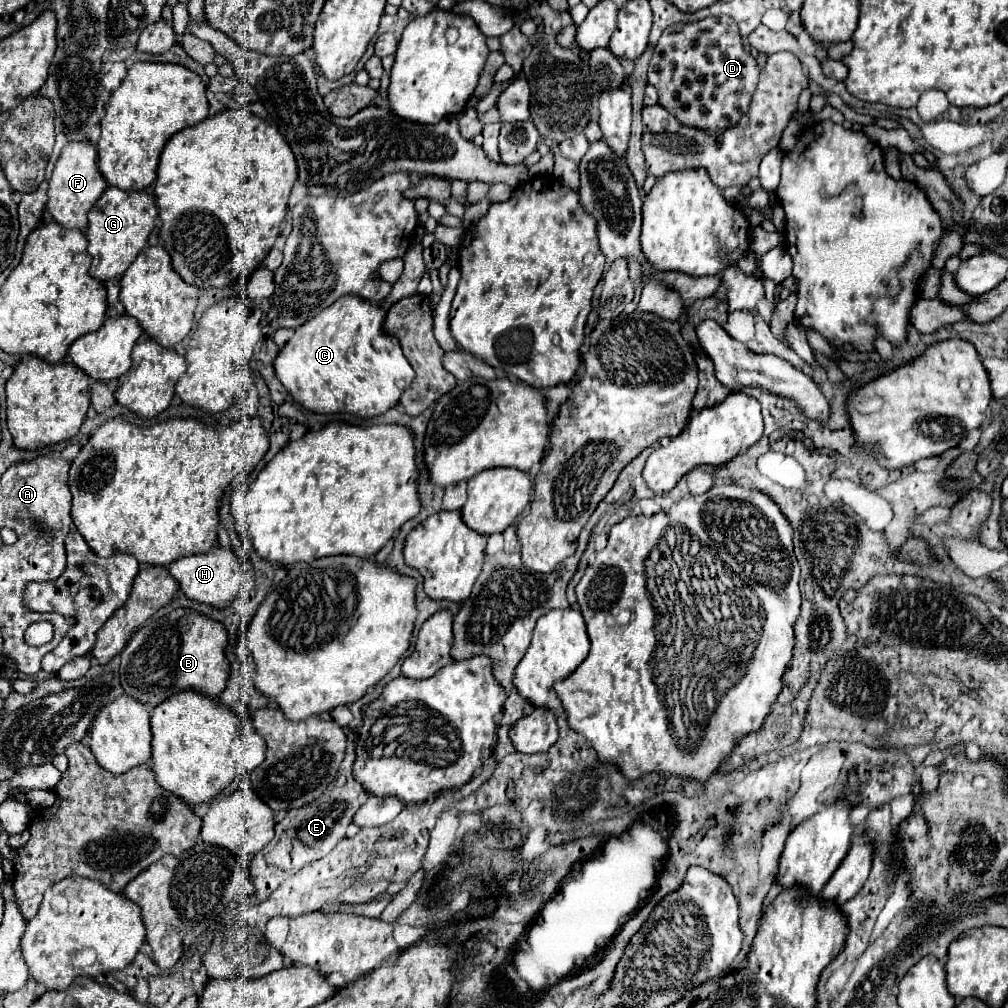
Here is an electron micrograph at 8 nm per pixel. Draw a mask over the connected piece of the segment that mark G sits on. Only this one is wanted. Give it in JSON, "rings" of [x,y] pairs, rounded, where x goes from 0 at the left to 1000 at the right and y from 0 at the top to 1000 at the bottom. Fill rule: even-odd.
{"rings":[[[108,185],[88,210],[88,226],[84,228],[88,240],[86,248],[92,256],[88,272],[98,280],[122,274],[126,264],[144,246],[146,236],[154,224],[154,218],[156,204],[150,194],[146,194],[144,190],[122,190],[118,187]]]}

